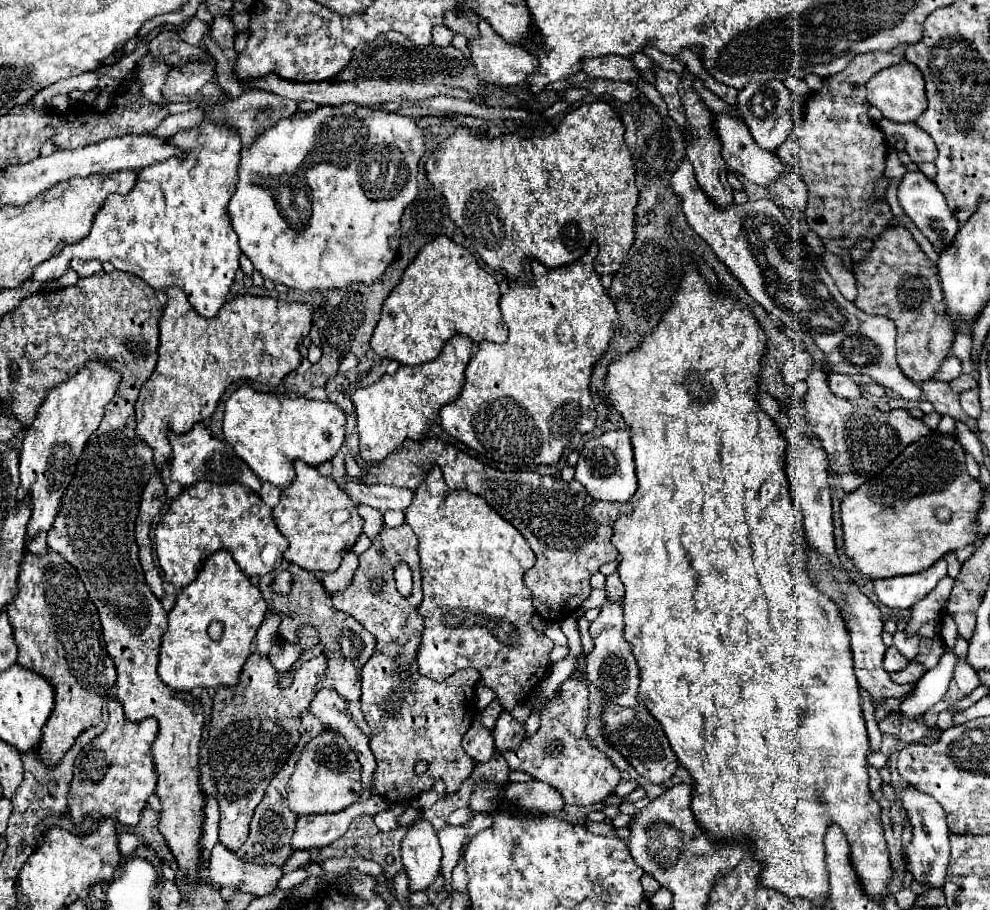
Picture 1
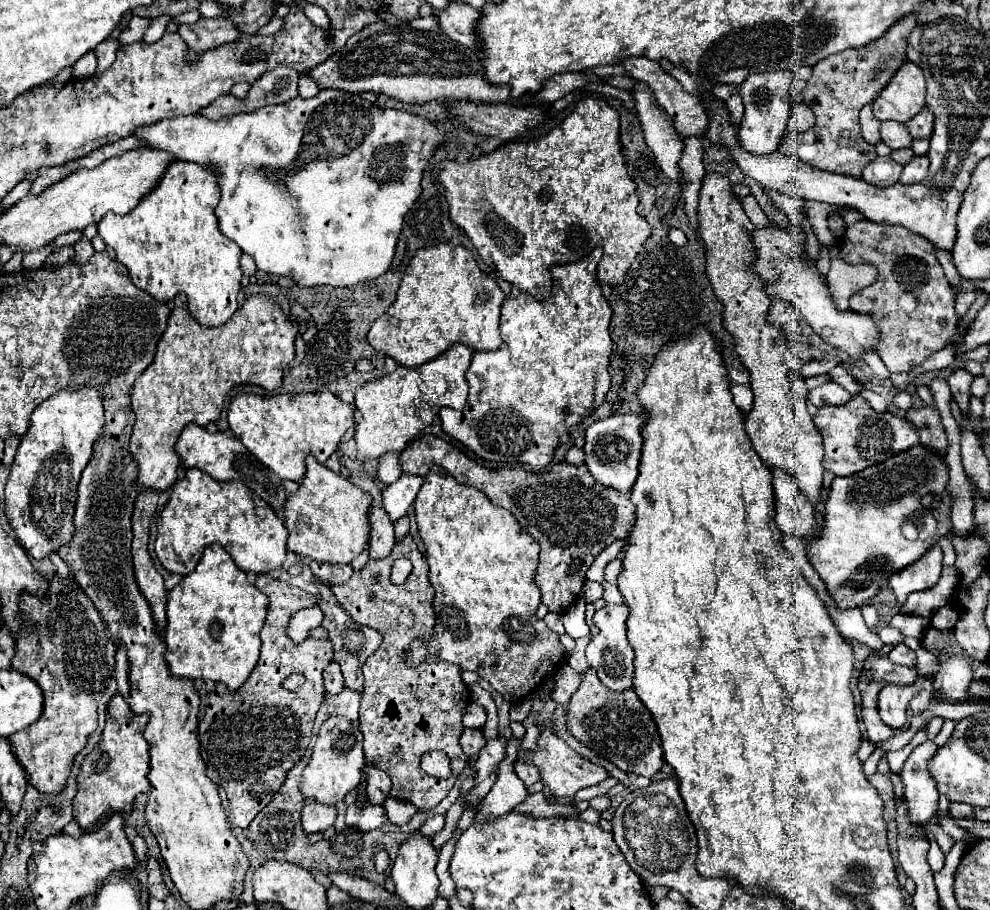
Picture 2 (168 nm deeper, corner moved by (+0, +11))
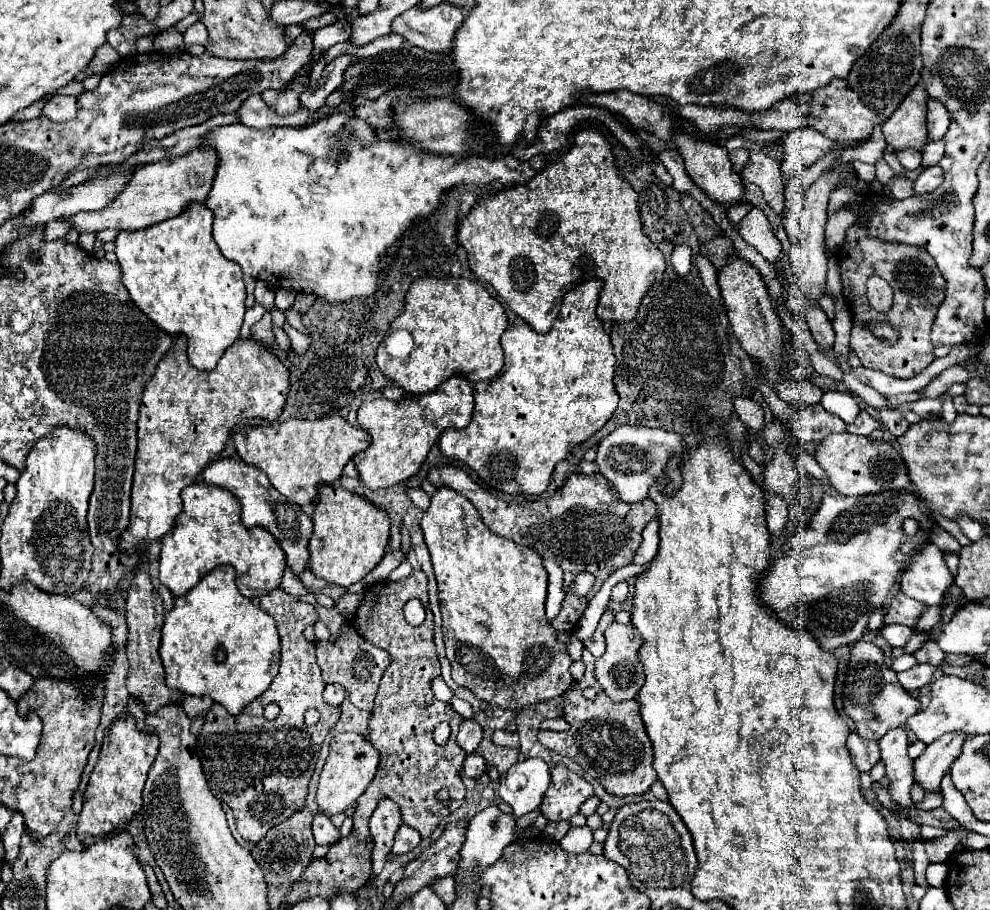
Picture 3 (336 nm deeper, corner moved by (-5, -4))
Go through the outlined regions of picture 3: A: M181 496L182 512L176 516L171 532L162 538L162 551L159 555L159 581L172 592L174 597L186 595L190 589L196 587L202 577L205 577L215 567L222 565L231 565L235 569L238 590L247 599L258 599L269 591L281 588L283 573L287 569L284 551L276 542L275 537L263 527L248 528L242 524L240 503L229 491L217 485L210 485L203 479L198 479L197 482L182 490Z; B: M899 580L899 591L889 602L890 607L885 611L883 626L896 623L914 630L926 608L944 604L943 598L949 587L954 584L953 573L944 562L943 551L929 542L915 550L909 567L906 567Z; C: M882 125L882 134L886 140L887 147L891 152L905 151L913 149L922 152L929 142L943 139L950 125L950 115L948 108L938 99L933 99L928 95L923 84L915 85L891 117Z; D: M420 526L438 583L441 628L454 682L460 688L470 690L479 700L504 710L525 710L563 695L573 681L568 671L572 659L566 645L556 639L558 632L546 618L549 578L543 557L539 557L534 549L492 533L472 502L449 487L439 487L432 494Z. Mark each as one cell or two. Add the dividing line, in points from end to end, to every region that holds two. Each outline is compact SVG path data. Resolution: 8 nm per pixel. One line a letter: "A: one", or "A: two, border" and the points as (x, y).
A: one
B: two, border (899, 590), (914, 598), (928, 606)
C: two, border (929, 96), (926, 99), (926, 127), (929, 141)
D: one

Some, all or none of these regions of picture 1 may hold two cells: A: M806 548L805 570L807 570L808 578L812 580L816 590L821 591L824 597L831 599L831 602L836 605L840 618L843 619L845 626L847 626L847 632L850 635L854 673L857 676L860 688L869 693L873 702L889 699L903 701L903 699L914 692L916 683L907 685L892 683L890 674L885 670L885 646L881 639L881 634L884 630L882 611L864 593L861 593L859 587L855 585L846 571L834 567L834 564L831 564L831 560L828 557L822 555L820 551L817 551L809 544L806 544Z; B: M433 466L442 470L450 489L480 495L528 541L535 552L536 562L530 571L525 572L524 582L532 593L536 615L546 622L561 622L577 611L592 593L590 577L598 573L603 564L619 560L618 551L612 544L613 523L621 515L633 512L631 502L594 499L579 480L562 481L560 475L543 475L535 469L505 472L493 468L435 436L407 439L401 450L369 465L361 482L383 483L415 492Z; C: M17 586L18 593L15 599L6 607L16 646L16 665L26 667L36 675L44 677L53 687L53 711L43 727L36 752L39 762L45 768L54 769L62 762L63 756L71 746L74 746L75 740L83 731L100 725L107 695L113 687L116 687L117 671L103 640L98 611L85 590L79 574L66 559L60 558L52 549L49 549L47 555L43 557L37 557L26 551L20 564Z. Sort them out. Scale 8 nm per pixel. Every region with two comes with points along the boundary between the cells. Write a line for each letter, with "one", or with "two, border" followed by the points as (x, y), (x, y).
A: one
B: one
C: one

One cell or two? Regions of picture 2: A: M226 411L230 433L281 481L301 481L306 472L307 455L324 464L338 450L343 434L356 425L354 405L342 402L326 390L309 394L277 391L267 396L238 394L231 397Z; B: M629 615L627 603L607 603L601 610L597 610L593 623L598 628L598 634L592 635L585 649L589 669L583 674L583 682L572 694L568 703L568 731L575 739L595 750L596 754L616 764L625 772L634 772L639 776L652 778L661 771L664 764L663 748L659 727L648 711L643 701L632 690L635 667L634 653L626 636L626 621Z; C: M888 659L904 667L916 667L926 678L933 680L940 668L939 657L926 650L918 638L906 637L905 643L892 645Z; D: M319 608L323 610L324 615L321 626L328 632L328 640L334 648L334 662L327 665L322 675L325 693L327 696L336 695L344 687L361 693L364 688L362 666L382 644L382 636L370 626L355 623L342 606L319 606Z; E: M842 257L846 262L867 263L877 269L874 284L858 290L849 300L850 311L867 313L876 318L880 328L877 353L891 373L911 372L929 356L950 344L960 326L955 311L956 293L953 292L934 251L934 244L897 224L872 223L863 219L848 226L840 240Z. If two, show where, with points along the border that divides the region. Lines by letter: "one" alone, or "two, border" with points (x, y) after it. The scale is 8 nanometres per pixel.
A: one
B: two, border (590, 668), (596, 672), (596, 676), (610, 689), (615, 691), (631, 689)
C: two, border (904, 643), (914, 651), (916, 666)
D: two, border (334, 660), (340, 667), (344, 686)
E: one

